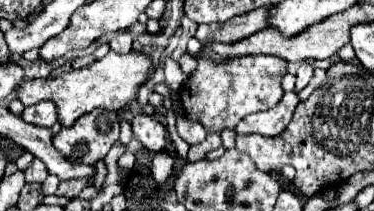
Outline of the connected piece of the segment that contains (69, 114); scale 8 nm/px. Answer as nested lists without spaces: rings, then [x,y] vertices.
[[[109,51],[103,59],[95,61],[93,65],[69,73],[61,73],[59,77],[49,77],[49,79],[31,79],[23,81],[21,87],[17,89],[17,99],[29,107],[37,105],[41,101],[53,101],[57,107],[57,121],[61,127],[71,127],[81,115],[93,111],[95,107],[101,109],[111,109],[117,111],[119,107],[127,105],[137,97],[137,91],[141,83],[145,83],[147,73],[151,69],[151,59],[131,51],[129,55],[117,55],[115,51]]]

